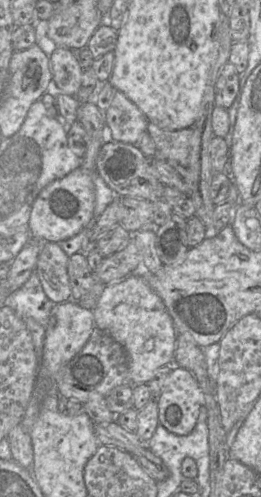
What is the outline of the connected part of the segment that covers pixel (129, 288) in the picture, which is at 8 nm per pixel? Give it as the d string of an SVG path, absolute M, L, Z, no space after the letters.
M137 273L106 285L95 308L95 325L109 333L128 356L130 383L147 384L157 370L174 364L177 330L160 296Z

